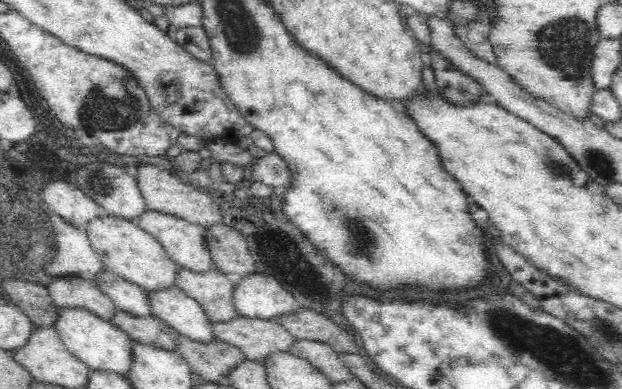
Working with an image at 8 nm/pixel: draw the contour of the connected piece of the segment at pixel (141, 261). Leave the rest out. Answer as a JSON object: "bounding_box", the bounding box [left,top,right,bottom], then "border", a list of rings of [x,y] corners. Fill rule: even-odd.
{"bounding_box":[85,212,179,291],"border":[[[102,212],[85,225],[85,228],[96,255],[106,269],[135,283],[145,291],[168,288],[174,284],[179,266],[168,258],[159,240],[132,220]]]}

